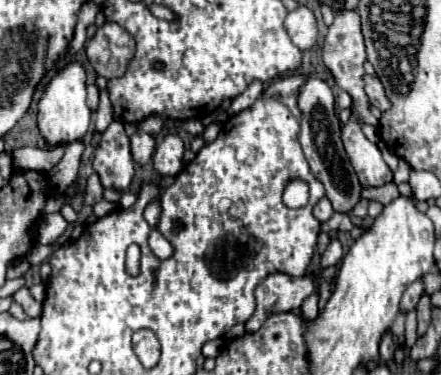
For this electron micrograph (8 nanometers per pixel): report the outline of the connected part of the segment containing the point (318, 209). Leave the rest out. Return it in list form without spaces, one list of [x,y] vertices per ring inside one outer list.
[[[323,197],[323,199],[319,199],[319,203],[313,207],[313,215],[321,221],[321,223],[325,223],[331,215],[333,215],[333,207],[331,207],[331,201],[327,199],[327,197]]]

